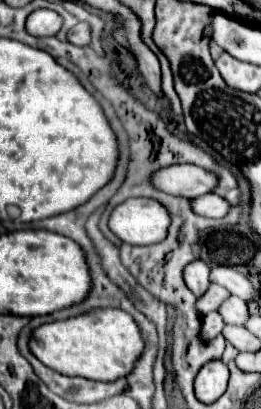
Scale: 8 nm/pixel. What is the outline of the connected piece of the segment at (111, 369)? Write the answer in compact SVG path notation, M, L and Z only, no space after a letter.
M96 309L92 313L38 327L30 341L32 353L50 369L92 381L116 381L134 369L144 353L138 323L122 309Z

